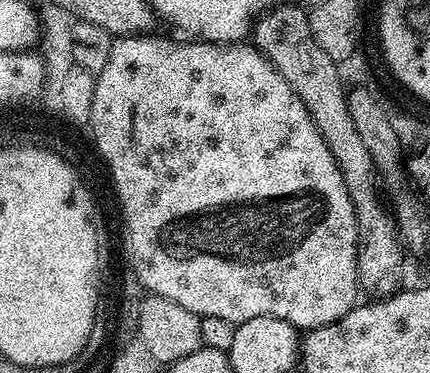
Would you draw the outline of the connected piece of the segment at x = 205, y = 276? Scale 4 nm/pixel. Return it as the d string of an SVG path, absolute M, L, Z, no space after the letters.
M137 34L134 36L122 36L113 39L110 58L106 58L106 66L102 66L100 72L95 73L95 84L93 86L92 108L89 109L87 119L92 120L91 139L103 148L105 156L111 160L112 168L115 168L116 180L119 181L120 195L124 199L125 207L128 211L129 227L132 231L133 256L136 256L136 267L139 268L140 276L144 277L145 289L151 295L170 298L170 302L178 302L178 306L186 306L196 316L213 316L214 318L226 318L231 324L241 324L250 318L282 318L290 322L298 330L315 330L333 324L336 320L341 320L350 309L357 307L356 292L360 279L356 273L356 215L354 206L350 202L350 194L346 190L346 182L342 182L342 174L322 138L322 134L316 128L316 123L312 121L312 116L306 110L302 98L298 98L296 91L282 78L282 74L277 68L265 58L260 49L248 42L237 42L234 44L209 44L207 42L184 42L179 44L176 40L163 40L160 36L153 34Z

